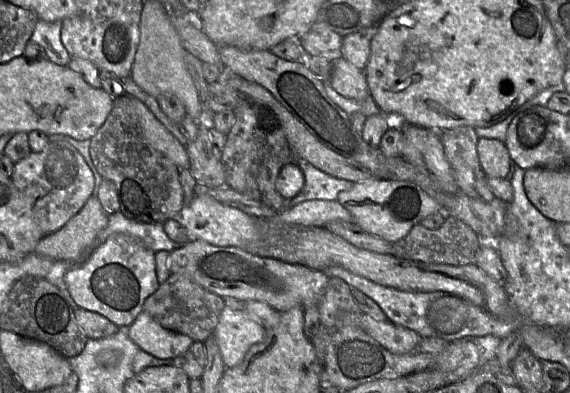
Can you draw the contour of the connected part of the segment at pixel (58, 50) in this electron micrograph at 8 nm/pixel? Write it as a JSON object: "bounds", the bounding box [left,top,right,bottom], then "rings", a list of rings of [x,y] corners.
{"bounds":[30,20,71,66],"rings":[[[38,20],[30,41],[40,45],[51,62],[59,66],[68,66],[71,55],[62,43],[61,27],[61,21]]]}

